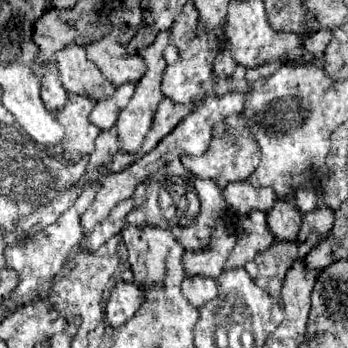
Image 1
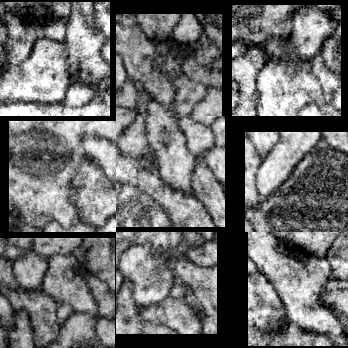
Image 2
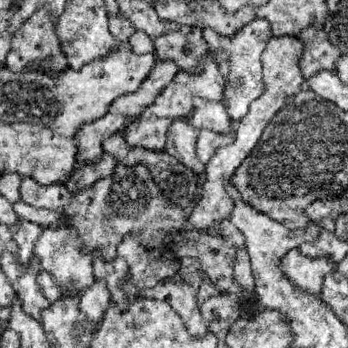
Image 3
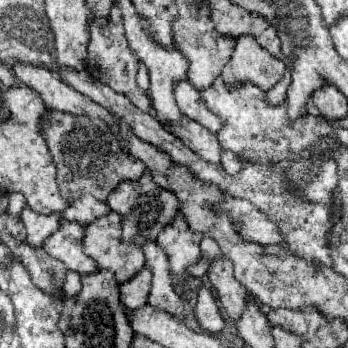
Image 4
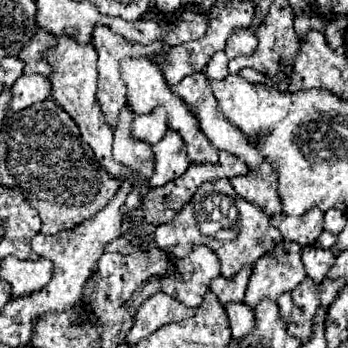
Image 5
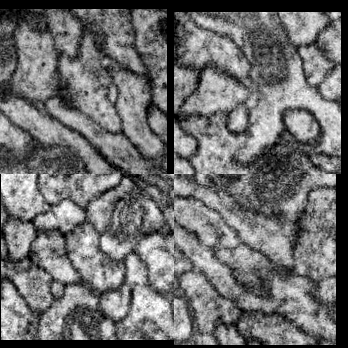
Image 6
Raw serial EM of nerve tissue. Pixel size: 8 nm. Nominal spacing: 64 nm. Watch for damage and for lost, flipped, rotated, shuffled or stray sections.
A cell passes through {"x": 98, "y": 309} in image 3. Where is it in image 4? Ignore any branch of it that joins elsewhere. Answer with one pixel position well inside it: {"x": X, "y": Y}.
{"x": 133, "y": 295}

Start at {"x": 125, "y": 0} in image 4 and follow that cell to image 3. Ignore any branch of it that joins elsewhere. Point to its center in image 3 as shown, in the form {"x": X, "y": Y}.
{"x": 181, "y": 137}

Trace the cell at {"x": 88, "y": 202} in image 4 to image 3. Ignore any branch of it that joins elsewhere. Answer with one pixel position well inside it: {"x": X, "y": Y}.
{"x": 51, "y": 197}

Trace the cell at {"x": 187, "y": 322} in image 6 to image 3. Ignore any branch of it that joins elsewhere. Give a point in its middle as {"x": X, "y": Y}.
{"x": 181, "y": 297}

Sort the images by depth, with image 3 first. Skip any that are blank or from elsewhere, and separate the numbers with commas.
3, 5, 2, 1, 6, 4

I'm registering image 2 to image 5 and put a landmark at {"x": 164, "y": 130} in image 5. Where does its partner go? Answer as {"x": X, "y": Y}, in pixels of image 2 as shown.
{"x": 186, "y": 144}

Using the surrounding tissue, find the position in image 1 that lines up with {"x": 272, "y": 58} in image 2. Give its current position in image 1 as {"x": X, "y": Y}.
{"x": 26, "y": 32}

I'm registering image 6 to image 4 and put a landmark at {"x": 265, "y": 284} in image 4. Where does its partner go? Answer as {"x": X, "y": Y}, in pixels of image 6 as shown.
{"x": 235, "y": 289}

